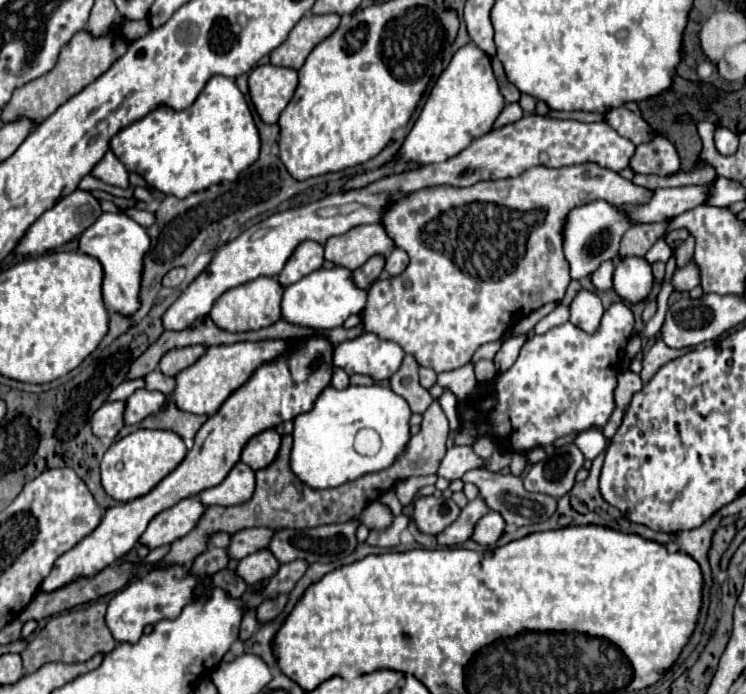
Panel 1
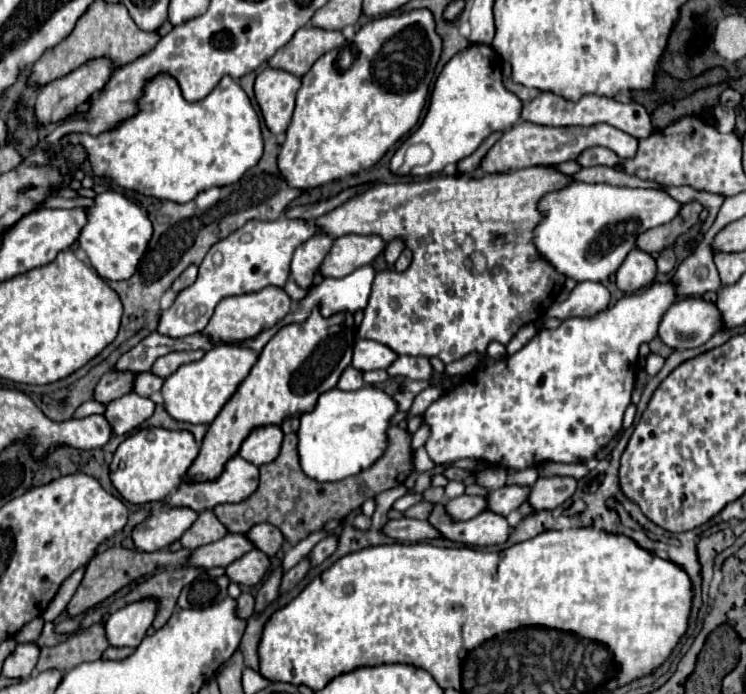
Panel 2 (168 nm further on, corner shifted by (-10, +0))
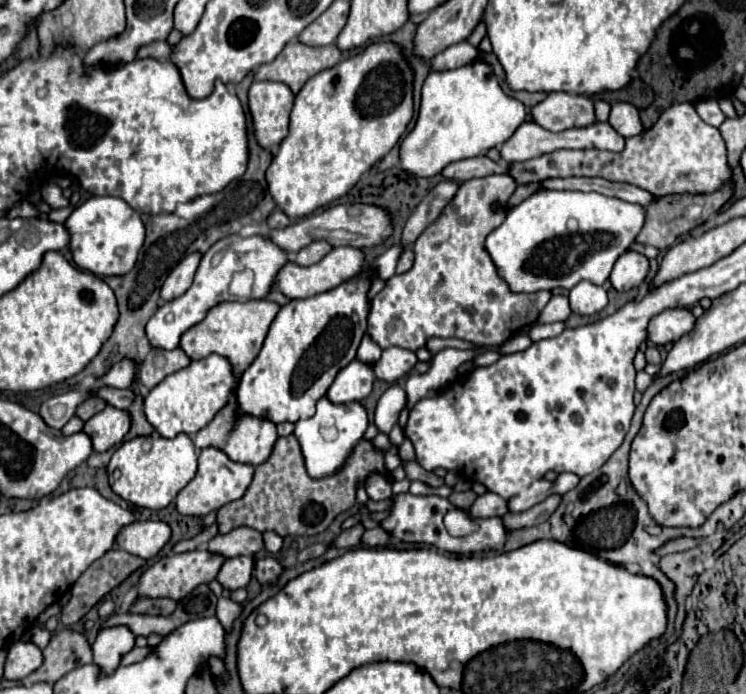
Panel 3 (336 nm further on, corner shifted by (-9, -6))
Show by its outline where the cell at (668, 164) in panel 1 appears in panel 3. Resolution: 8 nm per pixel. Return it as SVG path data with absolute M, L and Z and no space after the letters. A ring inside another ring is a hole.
M674 103L668 107L658 121L642 131L642 135L634 135L626 139L626 145L620 153L612 151L598 151L598 149L584 149L584 151L552 151L522 163L508 163L508 175L518 183L532 183L532 181L544 181L550 177L602 177L608 181L620 181L620 183L630 183L634 187L640 187L644 191L650 191L652 195L670 195L670 193L712 193L722 187L722 183L730 177L730 169L726 163L726 145L722 135L718 133L716 127L706 125L694 107L690 103Z

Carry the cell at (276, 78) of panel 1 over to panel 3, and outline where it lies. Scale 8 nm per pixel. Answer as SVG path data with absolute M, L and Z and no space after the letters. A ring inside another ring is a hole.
M254 81L248 91L248 109L252 115L254 135L262 149L278 145L288 133L288 115L294 93L284 83Z

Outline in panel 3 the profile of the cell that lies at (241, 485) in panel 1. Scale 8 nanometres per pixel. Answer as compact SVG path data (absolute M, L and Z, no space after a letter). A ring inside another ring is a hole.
M208 447L202 449L200 459L198 459L198 473L196 477L178 493L176 497L176 507L182 515L196 515L196 517L204 517L210 511L218 511L222 505L236 501L244 495L244 491L248 489L250 481L254 475L254 467L252 465L244 465L244 463L236 463L232 459L228 459L220 449Z

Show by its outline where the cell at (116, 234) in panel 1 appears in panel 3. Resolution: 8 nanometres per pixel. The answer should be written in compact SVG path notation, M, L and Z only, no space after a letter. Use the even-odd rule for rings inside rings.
M90 197L72 211L64 227L70 233L70 251L78 267L94 275L124 275L128 273L144 243L144 223L124 199L118 197Z

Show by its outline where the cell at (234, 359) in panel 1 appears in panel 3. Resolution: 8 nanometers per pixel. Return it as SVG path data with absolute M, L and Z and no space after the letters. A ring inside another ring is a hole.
M208 355L200 361L192 361L188 367L168 375L144 397L144 413L148 423L160 437L172 439L178 433L194 435L206 427L212 417L228 403L232 391L238 387L232 365L220 355Z

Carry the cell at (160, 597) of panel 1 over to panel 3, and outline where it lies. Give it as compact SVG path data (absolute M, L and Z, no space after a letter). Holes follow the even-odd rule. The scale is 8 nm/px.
M110 627L98 633L92 643L92 663L102 671L114 671L120 659L134 647L134 633L128 627Z

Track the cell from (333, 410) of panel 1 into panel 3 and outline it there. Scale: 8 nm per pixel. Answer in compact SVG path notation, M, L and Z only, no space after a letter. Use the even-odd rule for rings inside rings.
M322 397L316 405L316 413L310 419L298 421L294 435L298 437L302 445L302 453L306 459L306 469L312 477L326 477L336 473L344 461L350 457L352 449L360 443L364 431L366 431L368 419L366 419L366 409L360 403L344 403L344 405L334 405L326 397Z

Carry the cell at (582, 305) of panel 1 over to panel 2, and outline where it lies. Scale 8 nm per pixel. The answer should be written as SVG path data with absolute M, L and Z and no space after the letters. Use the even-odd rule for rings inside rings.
M583 281L579 283L567 301L553 303L547 311L549 317L569 319L569 317L595 317L609 307L609 291L601 283Z

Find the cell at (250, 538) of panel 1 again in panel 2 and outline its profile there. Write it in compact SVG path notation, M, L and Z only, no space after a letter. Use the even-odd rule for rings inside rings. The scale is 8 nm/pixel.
M227 533L223 539L197 547L191 555L189 565L201 567L201 569L211 569L211 567L227 567L245 553L255 549L253 541L247 535L235 535Z

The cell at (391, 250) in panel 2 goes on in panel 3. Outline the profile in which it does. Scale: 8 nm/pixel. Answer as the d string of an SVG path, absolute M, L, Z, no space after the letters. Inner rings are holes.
M442 181L434 189L430 189L430 193L420 201L420 205L410 215L402 231L402 243L406 247L410 247L420 237L420 233L442 215L444 207L450 203L450 199L454 199L458 187L460 185L456 181Z

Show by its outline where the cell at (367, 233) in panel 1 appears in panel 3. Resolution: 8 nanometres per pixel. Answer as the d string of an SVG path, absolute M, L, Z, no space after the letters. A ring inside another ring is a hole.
M334 247L324 259L320 259L318 263L310 265L310 267L298 267L294 261L288 261L276 275L274 279L274 289L278 289L282 295L286 295L288 299L304 299L304 297L312 297L316 293L324 293L328 289L338 287L340 283L356 277L364 267L364 255L360 249L354 247Z

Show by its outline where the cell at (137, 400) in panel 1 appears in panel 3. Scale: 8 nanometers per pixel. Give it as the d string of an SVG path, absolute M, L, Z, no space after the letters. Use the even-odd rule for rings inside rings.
M104 407L100 413L90 417L82 427L82 431L90 435L92 449L96 453L104 453L110 447L122 443L128 429L130 429L130 417L126 415L126 411L114 407Z

